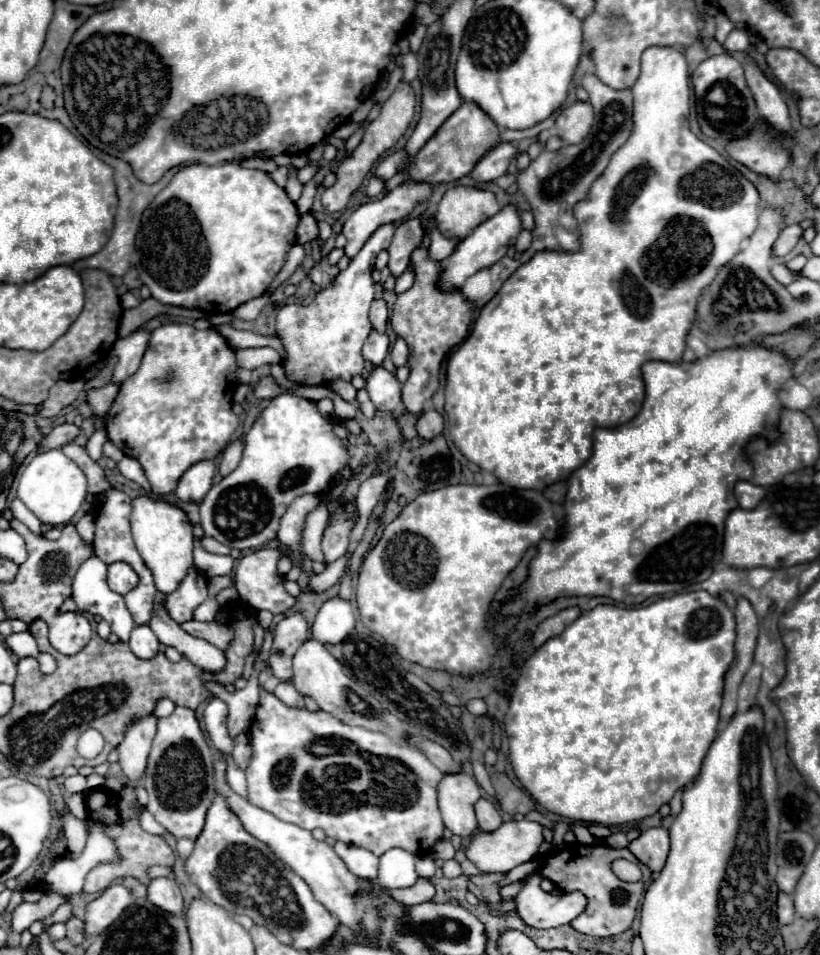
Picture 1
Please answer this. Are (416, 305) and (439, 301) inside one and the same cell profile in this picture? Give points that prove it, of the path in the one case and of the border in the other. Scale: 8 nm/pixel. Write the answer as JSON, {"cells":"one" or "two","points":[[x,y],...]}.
{"cells":"one","points":[[428,303]]}

